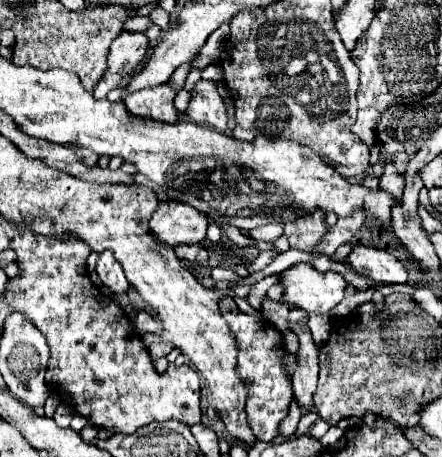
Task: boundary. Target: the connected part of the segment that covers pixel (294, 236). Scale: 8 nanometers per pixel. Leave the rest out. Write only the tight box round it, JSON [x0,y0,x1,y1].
[284,212,328,254]

